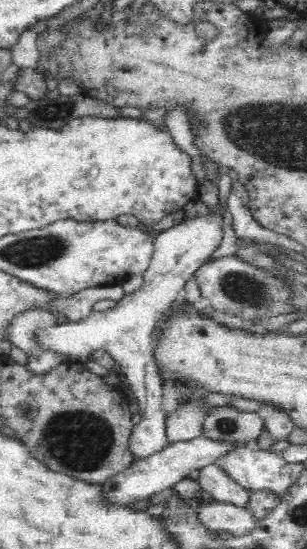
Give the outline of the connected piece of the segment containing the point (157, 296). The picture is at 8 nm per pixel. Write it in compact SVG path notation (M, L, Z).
M219 205L218 211L211 211L206 217L196 217L190 219L185 217L178 225L172 225L170 229L164 229L155 237L153 256L148 269L143 273L143 284L134 292L125 294L122 301L113 309L97 312L93 311L88 317L78 322L57 324L49 329L38 329L35 332L37 345L45 353L58 353L66 361L87 365L94 351L103 349L108 352L115 362L122 367L122 372L126 376L127 384L134 392L134 397L138 400L141 421L133 427L130 438L130 450L136 456L136 460L146 458L154 453L160 453L169 442L167 440L167 416L162 409L163 380L159 377L159 370L153 360L152 335L156 325L163 320L164 313L171 307L172 301L176 301L180 296L180 291L186 285L186 281L196 273L196 270L204 263L208 262L208 257L220 247L222 243L222 213L224 209Z

